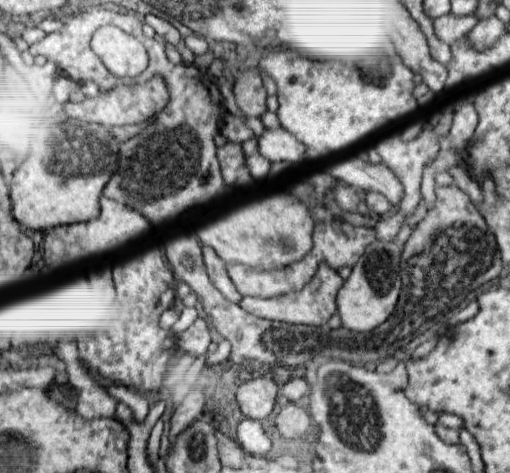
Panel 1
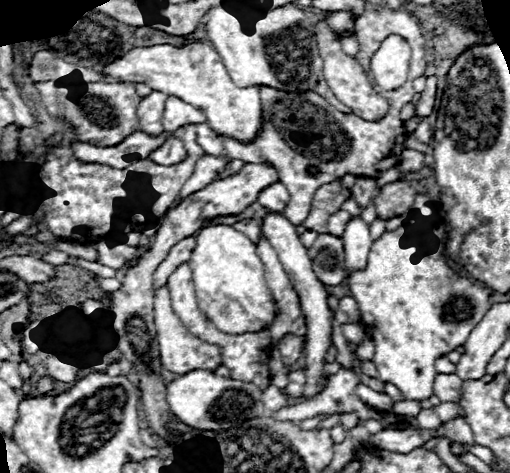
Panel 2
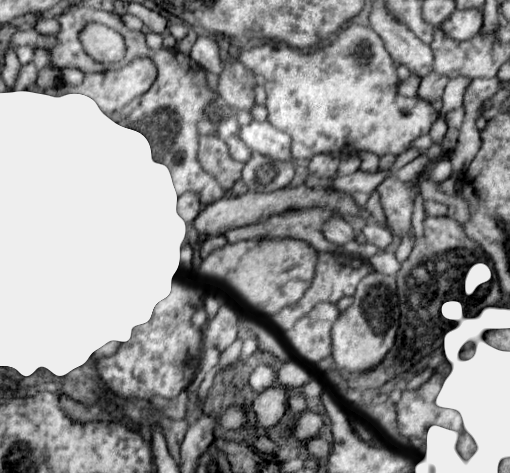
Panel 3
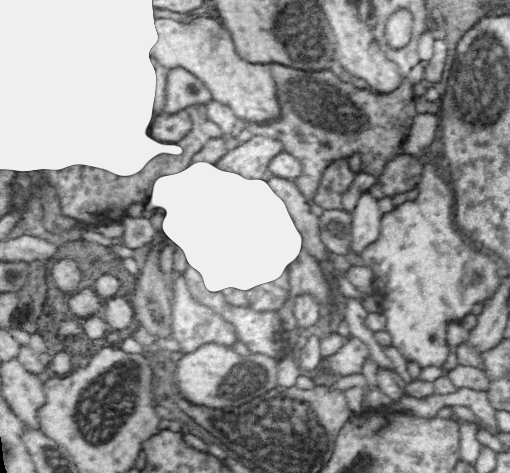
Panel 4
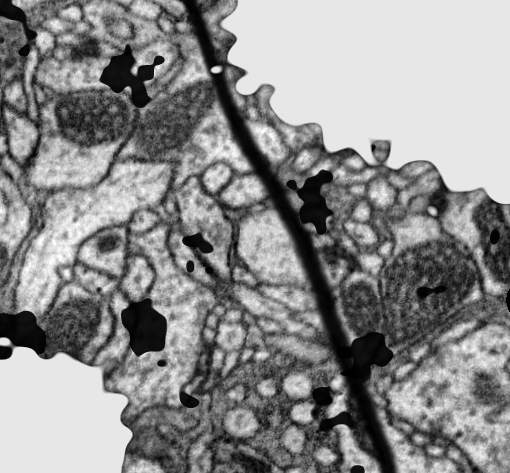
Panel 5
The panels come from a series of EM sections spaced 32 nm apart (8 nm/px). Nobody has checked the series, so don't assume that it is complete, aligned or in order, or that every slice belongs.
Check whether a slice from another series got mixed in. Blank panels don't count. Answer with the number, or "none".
none

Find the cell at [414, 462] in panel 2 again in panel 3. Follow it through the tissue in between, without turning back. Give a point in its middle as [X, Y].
[496, 185]

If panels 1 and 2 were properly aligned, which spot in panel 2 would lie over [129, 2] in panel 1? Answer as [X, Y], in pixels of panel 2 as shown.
[439, 59]

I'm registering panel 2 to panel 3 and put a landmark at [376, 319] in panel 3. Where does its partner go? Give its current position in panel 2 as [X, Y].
[217, 408]

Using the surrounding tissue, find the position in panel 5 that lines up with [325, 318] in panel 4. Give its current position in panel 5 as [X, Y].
[334, 205]

